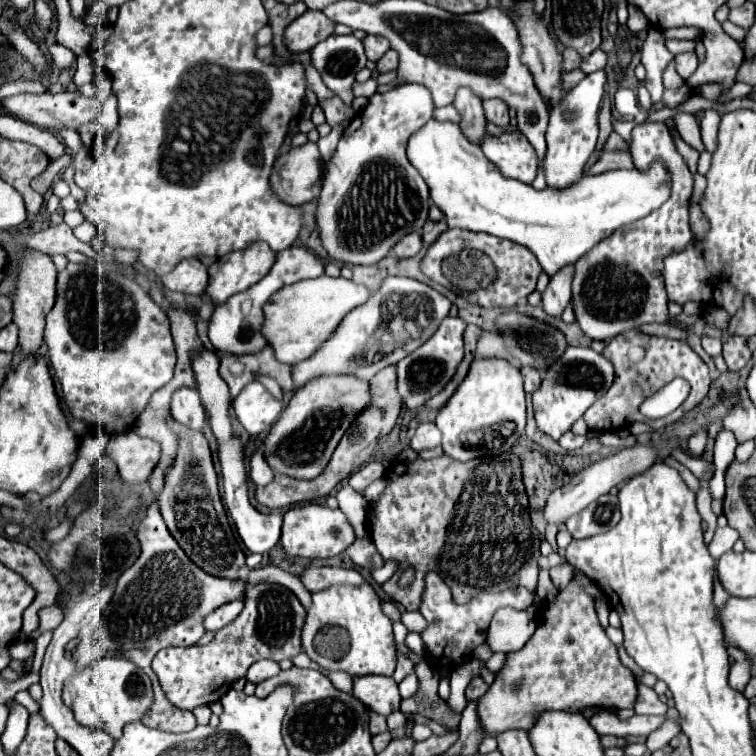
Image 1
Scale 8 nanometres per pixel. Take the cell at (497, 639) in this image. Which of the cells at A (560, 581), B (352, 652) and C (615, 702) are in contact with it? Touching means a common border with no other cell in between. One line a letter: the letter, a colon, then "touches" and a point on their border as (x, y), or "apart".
A: apart
B: apart
C: touches (531, 635)

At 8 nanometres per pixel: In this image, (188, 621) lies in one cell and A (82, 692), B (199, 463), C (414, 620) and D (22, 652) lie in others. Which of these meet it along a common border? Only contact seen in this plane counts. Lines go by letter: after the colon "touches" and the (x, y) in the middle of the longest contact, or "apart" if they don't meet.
A: touches (143, 672)
B: touches (187, 554)
C: apart
D: apart

